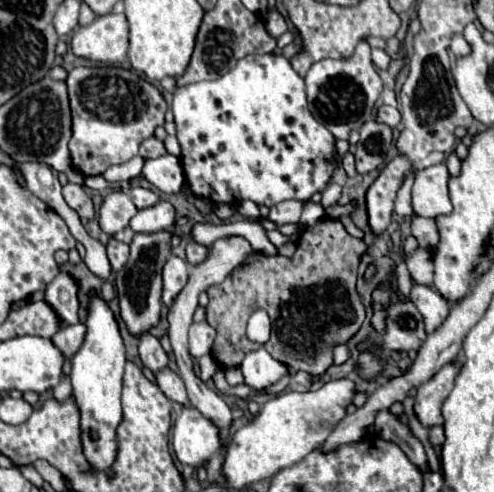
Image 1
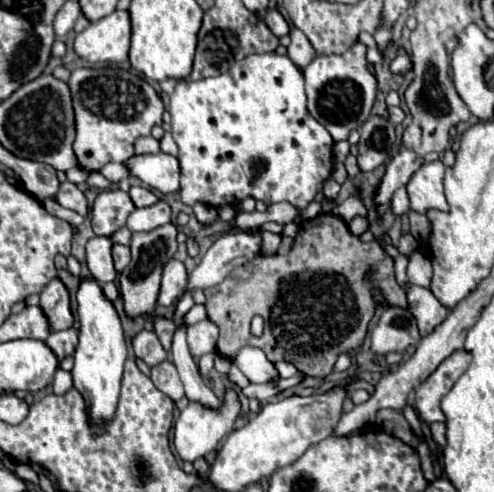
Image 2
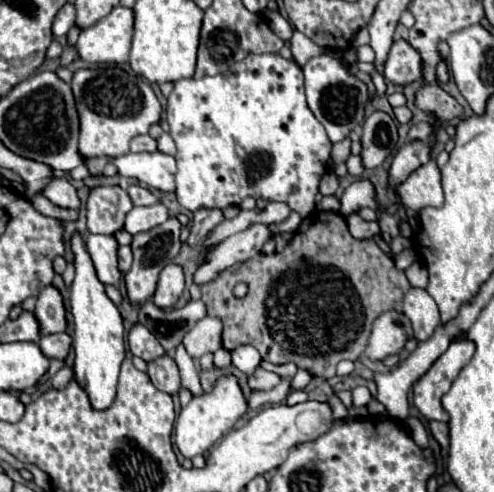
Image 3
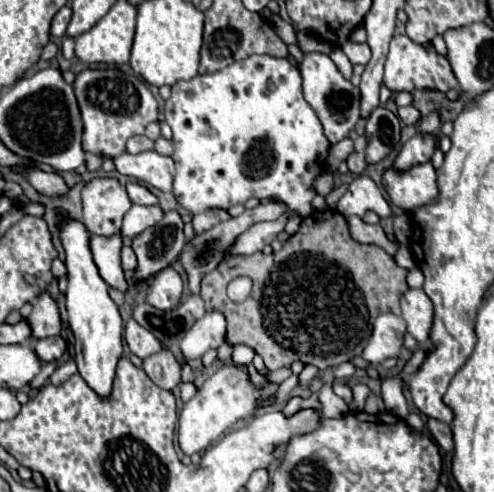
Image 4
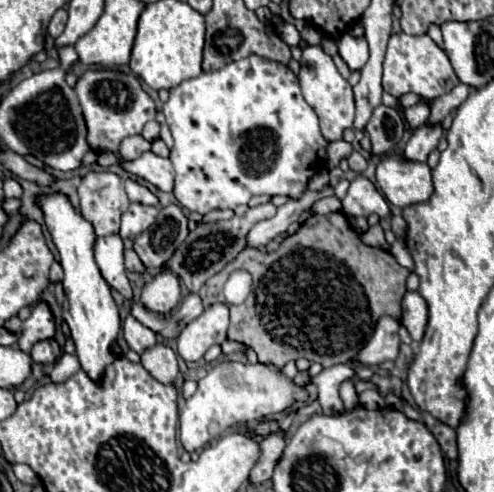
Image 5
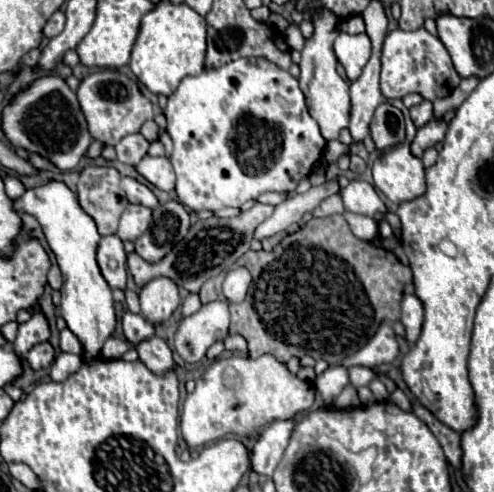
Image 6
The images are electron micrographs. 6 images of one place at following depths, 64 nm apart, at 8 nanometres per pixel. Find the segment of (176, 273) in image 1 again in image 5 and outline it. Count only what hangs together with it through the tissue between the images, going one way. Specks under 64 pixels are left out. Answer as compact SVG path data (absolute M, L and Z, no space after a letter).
M158 272L152 278L152 282L148 282L142 288L140 302L142 302L144 308L148 308L152 312L168 314L180 302L180 282L178 282L178 278L170 272Z

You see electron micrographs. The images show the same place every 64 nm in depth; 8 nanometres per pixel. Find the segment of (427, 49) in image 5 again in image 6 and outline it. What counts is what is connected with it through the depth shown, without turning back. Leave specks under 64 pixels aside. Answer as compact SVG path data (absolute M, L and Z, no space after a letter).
M398 28L388 32L382 44L380 62L380 90L384 98L404 98L410 92L418 92L426 100L436 100L450 96L450 92L460 84L460 76L450 60L446 46L440 42L440 38L432 36L424 28L412 32Z

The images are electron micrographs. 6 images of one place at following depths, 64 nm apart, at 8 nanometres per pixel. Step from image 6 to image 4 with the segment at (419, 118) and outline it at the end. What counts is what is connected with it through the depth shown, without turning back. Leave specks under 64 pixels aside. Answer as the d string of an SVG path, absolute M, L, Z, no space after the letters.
M406 106L406 108L398 108L398 116L400 116L400 120L402 120L404 124L416 124L422 114L420 114L418 108L414 108L414 106Z

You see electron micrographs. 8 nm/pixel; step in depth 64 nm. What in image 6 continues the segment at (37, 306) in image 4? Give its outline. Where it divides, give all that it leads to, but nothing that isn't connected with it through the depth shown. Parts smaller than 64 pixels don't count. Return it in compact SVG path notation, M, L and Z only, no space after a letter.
M34 312L32 318L18 326L18 336L14 340L14 350L20 358L24 358L32 346L46 342L50 338L50 328L42 312Z

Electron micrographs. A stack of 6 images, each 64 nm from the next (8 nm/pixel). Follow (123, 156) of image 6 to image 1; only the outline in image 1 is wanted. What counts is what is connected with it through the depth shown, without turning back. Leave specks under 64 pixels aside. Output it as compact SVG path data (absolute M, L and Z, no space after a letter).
M154 136L148 138L148 140L142 140L140 144L140 156L142 158L158 158L158 156L164 156L166 150L164 150L164 144L160 140L156 140Z

